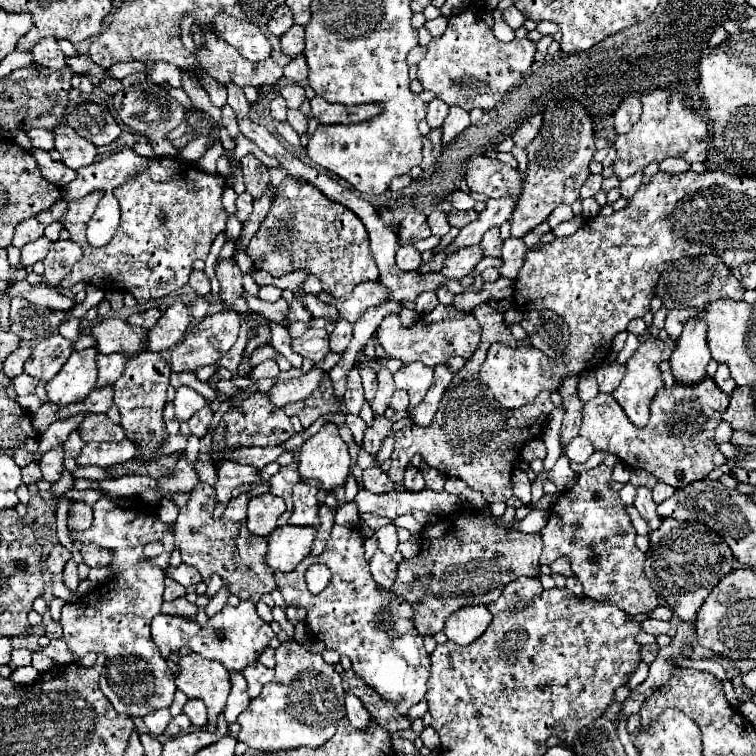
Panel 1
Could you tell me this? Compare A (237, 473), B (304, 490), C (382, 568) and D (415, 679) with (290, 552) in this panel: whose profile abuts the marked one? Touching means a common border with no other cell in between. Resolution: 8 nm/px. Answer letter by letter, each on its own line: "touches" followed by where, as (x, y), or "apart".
A: apart
B: touches (303, 525)
C: apart
D: touches (294, 568)

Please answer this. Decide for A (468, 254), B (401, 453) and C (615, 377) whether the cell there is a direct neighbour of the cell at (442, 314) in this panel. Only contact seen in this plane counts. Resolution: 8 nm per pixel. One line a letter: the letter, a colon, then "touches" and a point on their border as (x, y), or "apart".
A: apart
B: touches (479, 333)
C: apart

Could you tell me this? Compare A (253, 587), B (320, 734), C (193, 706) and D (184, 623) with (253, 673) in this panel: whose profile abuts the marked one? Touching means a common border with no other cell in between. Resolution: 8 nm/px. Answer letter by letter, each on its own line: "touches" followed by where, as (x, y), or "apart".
A: apart
B: touches (266, 683)
C: apart
D: touches (249, 666)

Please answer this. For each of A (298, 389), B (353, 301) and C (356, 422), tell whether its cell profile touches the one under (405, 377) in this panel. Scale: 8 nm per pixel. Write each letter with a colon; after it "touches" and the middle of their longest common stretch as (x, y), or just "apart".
A: apart
B: apart
C: apart

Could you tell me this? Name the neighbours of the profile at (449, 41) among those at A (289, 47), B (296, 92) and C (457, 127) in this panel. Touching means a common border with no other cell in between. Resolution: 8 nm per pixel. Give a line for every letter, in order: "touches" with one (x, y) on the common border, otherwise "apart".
A: apart
B: apart
C: touches (460, 107)

